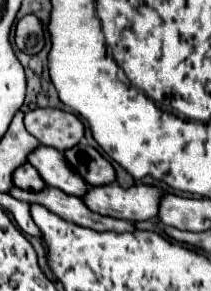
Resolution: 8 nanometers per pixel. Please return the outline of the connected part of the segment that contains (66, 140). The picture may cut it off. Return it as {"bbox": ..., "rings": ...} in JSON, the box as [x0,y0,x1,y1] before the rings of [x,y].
{"bbox":[25,109,83,151],"rings":[[[33,109],[25,113],[25,129],[41,145],[67,151],[83,137],[83,123],[77,115],[61,109]]]}

